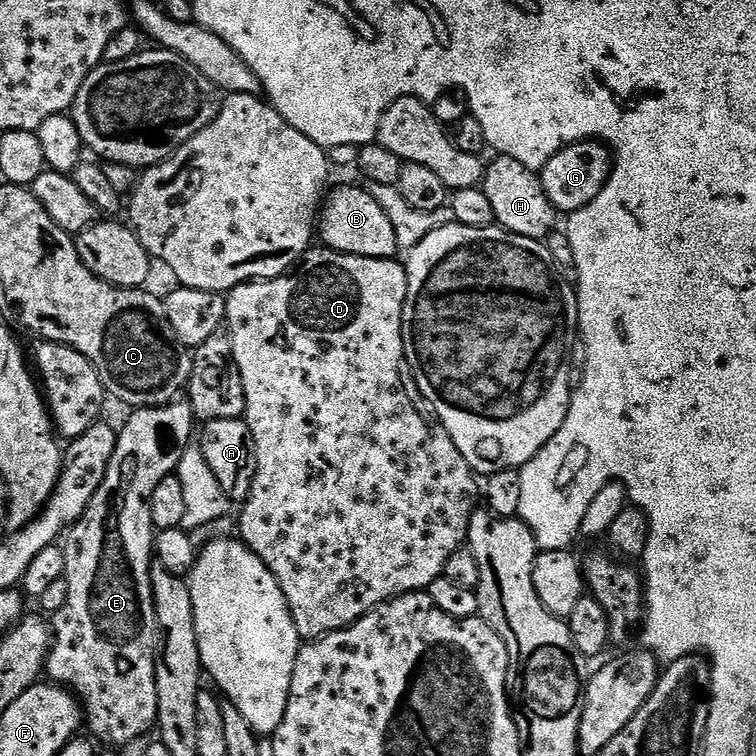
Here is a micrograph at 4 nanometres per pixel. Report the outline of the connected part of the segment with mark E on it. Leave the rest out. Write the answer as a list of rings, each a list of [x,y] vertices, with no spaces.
[[[173,402],[170,404],[163,404],[160,408],[138,408],[135,409],[131,413],[132,417],[129,418],[128,421],[124,424],[124,429],[119,429],[118,435],[116,436],[116,449],[114,450],[114,454],[110,458],[110,466],[106,470],[106,478],[102,478],[102,486],[98,486],[98,490],[94,494],[94,498],[89,502],[87,510],[85,510],[83,516],[80,517],[79,520],[76,521],[75,524],[71,525],[70,531],[67,533],[66,539],[63,541],[62,547],[64,553],[66,554],[66,570],[64,571],[64,581],[66,582],[66,586],[70,586],[70,594],[66,594],[66,606],[62,606],[62,610],[58,610],[51,617],[50,627],[52,630],[52,646],[48,650],[48,659],[46,661],[46,676],[51,683],[57,686],[63,686],[69,690],[71,690],[81,709],[82,709],[82,720],[86,725],[86,728],[89,728],[90,731],[93,732],[91,735],[95,737],[97,741],[101,740],[104,744],[116,744],[115,746],[123,746],[125,744],[129,744],[130,742],[134,742],[134,738],[138,738],[139,736],[149,735],[156,728],[156,715],[158,714],[158,690],[156,689],[156,615],[154,614],[154,594],[152,593],[152,566],[154,563],[154,529],[152,526],[152,519],[150,518],[150,506],[148,503],[150,502],[150,498],[154,494],[154,486],[158,486],[158,482],[162,482],[162,478],[166,478],[167,476],[173,475],[175,473],[176,468],[179,465],[179,460],[183,456],[183,452],[189,448],[189,446],[193,443],[194,440],[194,432],[192,436],[192,424],[194,425],[194,417],[192,415],[192,406],[187,402]]]

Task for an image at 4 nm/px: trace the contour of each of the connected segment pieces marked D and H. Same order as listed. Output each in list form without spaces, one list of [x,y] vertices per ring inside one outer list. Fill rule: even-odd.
[[[325,246],[305,252],[299,263],[295,265],[294,270],[285,272],[283,276],[275,276],[272,280],[250,280],[247,284],[234,286],[226,296],[228,302],[226,328],[232,337],[232,353],[236,359],[236,365],[240,371],[242,386],[246,394],[243,419],[247,420],[250,426],[252,437],[254,438],[254,446],[256,447],[256,473],[254,474],[254,482],[252,483],[250,494],[247,500],[243,501],[241,507],[244,509],[240,512],[240,533],[238,533],[238,536],[243,544],[267,566],[270,574],[274,574],[274,578],[286,598],[290,614],[294,618],[294,626],[298,630],[301,641],[304,642],[318,640],[326,634],[337,632],[339,628],[346,628],[349,624],[361,620],[371,608],[377,608],[380,604],[385,604],[387,600],[393,600],[396,596],[405,596],[407,592],[423,592],[427,590],[439,576],[444,575],[444,567],[446,566],[446,562],[450,562],[450,554],[454,554],[454,550],[465,547],[472,514],[478,508],[478,504],[476,504],[476,483],[478,483],[478,477],[472,471],[472,467],[466,462],[466,458],[462,458],[458,446],[454,446],[454,438],[450,438],[446,426],[442,426],[438,414],[432,409],[430,402],[422,394],[422,390],[418,390],[418,382],[414,378],[412,367],[406,358],[406,350],[404,349],[404,303],[407,297],[408,269],[399,259],[383,260],[382,258],[351,256],[349,253],[334,252],[331,248]]]
[[[497,155],[495,159],[493,164],[489,163],[485,167],[482,187],[486,198],[490,198],[490,206],[494,206],[496,224],[504,231],[513,232],[522,238],[547,241],[557,227],[558,213],[550,198],[546,198],[546,190],[542,190],[539,175],[509,156]]]

